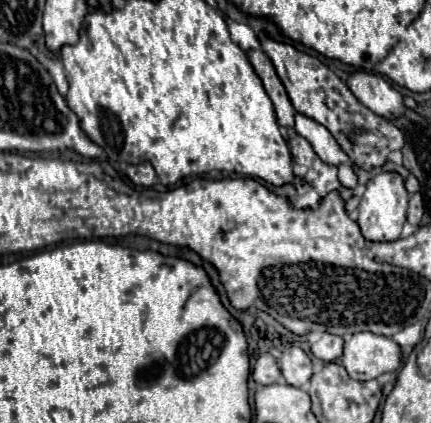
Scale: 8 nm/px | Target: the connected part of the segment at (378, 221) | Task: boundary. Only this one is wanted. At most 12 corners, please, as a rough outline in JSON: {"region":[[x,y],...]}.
{"region":[[398,172],[366,184],[358,226],[366,240],[392,242],[406,222],[408,192]]}

